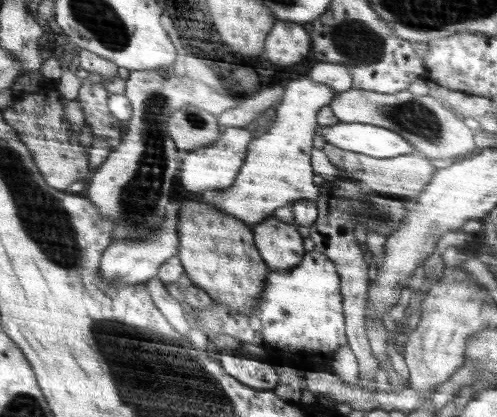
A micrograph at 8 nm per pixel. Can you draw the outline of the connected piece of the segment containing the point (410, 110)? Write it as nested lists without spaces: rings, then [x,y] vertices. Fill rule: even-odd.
[[[353,86],[350,90],[336,93],[329,108],[342,122],[381,126],[403,135],[418,152],[428,158],[458,158],[478,151],[472,130],[430,96],[415,97],[408,90],[384,94]]]

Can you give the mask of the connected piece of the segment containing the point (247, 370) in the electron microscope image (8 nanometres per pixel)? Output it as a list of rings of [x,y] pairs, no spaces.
[[[224,352],[222,362],[232,377],[246,386],[256,387],[256,390],[274,390],[280,382],[275,366],[272,366],[268,360],[260,360],[256,356],[246,358],[241,354]]]

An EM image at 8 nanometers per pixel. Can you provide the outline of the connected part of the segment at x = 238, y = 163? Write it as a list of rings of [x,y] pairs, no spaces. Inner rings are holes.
[[[228,127],[222,137],[219,137],[214,146],[190,152],[182,168],[184,186],[192,192],[212,190],[212,188],[231,188],[238,177],[238,170],[243,168],[247,160],[248,145],[252,144],[252,134],[245,127]]]

